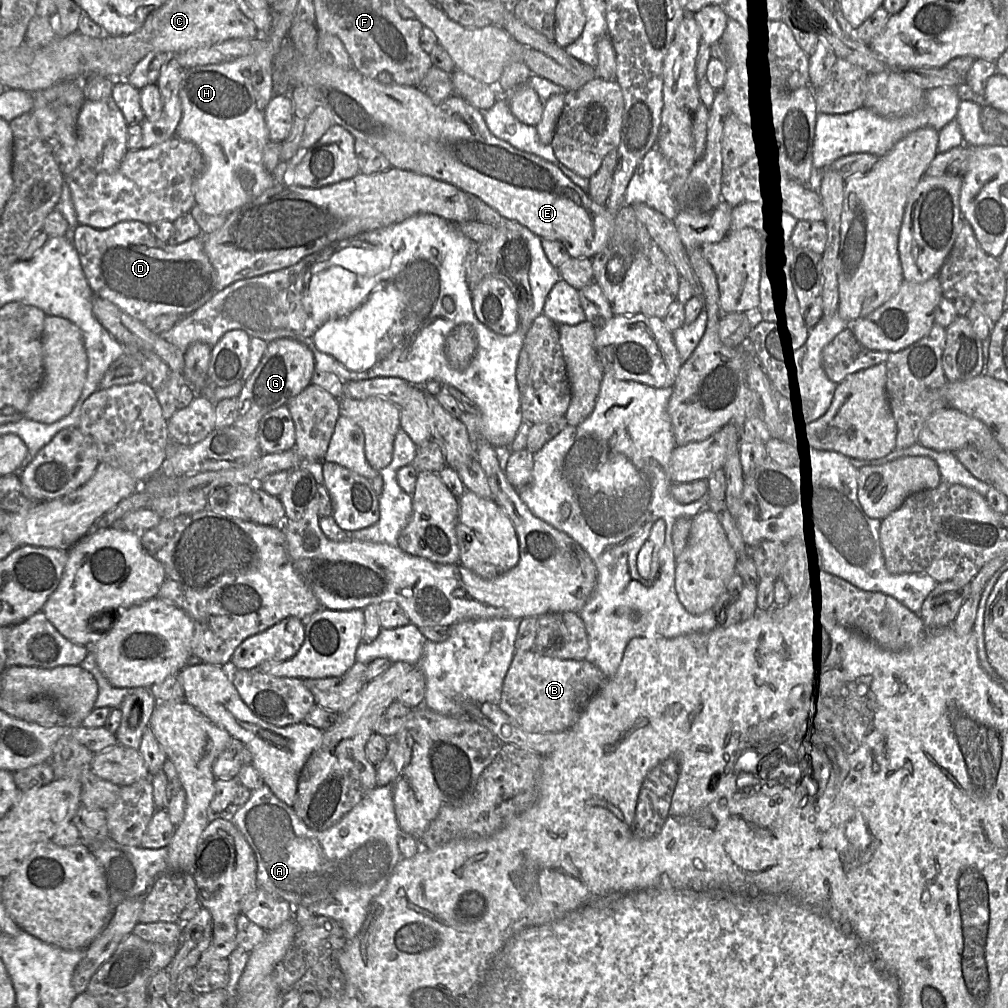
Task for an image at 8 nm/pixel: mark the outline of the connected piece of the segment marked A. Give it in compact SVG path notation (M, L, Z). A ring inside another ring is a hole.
M265 784L260 789L251 791L250 799L243 806L235 808L228 818L230 818L234 825L242 833L254 851L257 860L256 878L258 887L288 901L293 907L302 905L308 908L315 915L327 916L337 920L345 930L347 940L353 939L358 934L366 919L371 900L380 894L386 887L394 868L402 858L398 847L398 834L400 826L396 819L391 784L377 786L374 788L360 803L346 813L336 824L324 831L316 831L308 828L306 824L298 817L293 808L278 799L271 789Z

